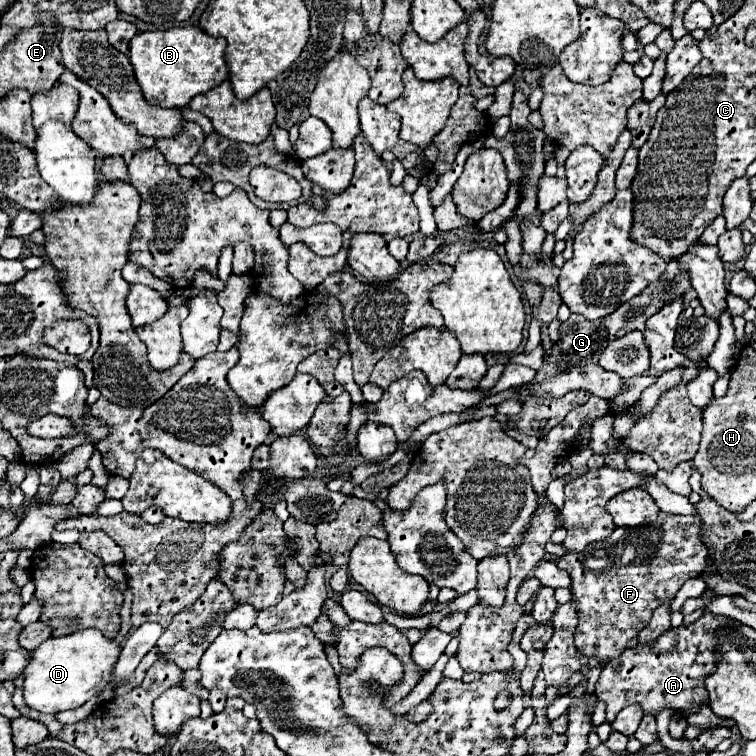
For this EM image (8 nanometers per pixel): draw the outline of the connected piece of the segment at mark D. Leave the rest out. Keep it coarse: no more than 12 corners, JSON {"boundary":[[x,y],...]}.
{"boundary":[[96,628],[48,638],[24,700],[58,714],[98,696],[120,644]]}

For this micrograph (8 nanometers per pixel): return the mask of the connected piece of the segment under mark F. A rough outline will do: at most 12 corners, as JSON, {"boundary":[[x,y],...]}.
{"boundary":[[700,516],[558,558],[572,578],[574,646],[620,658],[706,568]]}

